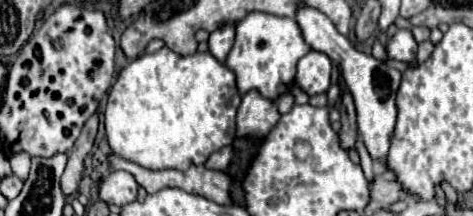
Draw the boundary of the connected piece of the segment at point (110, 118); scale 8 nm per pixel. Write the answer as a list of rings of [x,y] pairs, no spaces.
[[[160,48],[154,54],[142,54],[120,70],[116,84],[110,88],[108,104],[104,110],[106,138],[114,154],[136,162],[148,170],[176,168],[184,170],[192,164],[204,164],[204,160],[234,142],[236,136],[236,110],[240,106],[240,94],[236,90],[236,76],[210,52],[196,52],[192,56],[180,56],[170,48]]]

